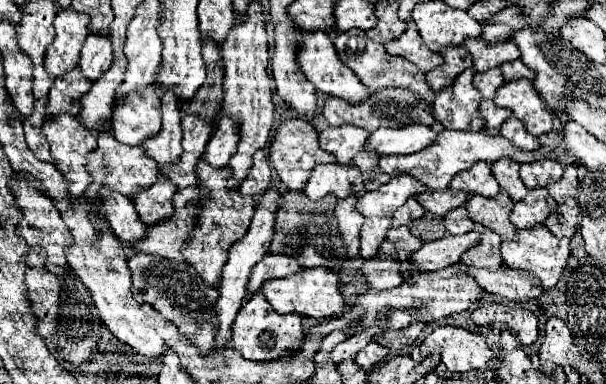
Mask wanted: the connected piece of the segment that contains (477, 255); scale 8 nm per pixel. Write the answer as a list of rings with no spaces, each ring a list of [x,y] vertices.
[[[479,226],[479,232],[481,232],[481,244],[475,246],[475,250],[467,250],[467,254],[463,254],[461,262],[467,266],[475,266],[475,268],[499,270],[499,266],[503,264],[499,246],[503,240],[499,238],[499,234],[485,230],[483,226]]]

